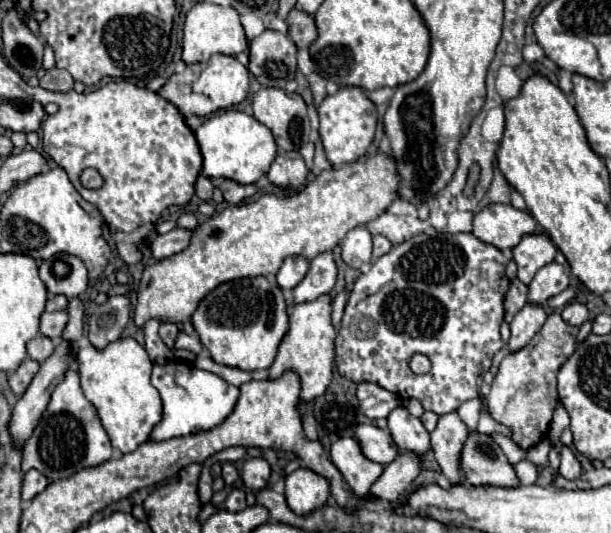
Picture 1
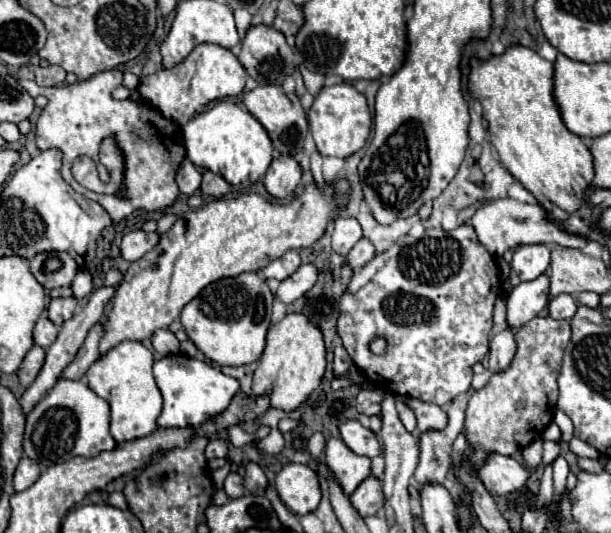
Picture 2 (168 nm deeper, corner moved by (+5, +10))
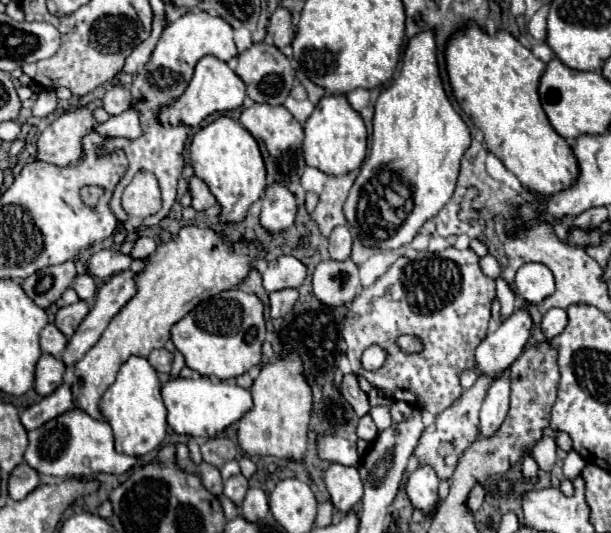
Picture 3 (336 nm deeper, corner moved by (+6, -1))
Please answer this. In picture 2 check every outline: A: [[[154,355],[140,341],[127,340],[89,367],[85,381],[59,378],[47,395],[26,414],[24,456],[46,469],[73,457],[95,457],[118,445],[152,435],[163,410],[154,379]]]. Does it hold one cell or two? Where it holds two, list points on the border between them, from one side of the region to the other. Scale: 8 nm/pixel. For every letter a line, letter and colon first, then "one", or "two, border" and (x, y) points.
A: two, border (85, 381), (108, 404), (109, 432), (118, 444)

